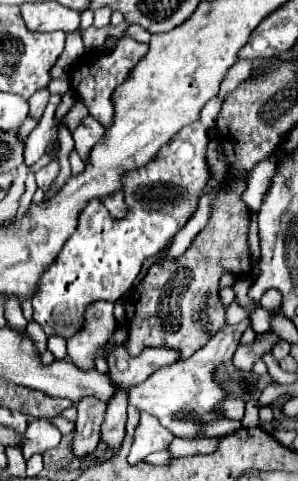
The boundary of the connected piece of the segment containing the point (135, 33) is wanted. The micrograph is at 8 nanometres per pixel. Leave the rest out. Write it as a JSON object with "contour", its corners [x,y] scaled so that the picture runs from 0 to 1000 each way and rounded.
{"contour":[[[436,50],[436,54],[423,58],[416,75],[443,79],[443,83],[463,83],[463,87],[483,87],[483,91],[503,87],[503,71],[497,71],[483,58],[463,58],[463,54],[450,54],[450,50]]]}

